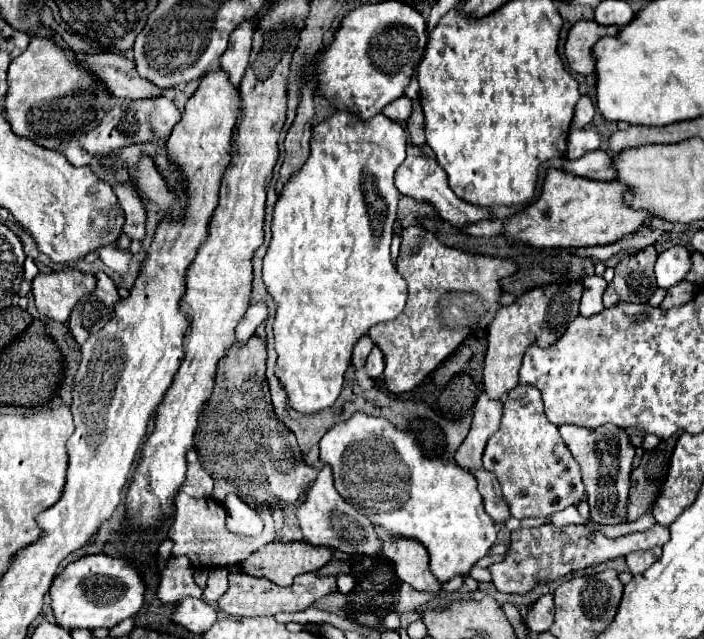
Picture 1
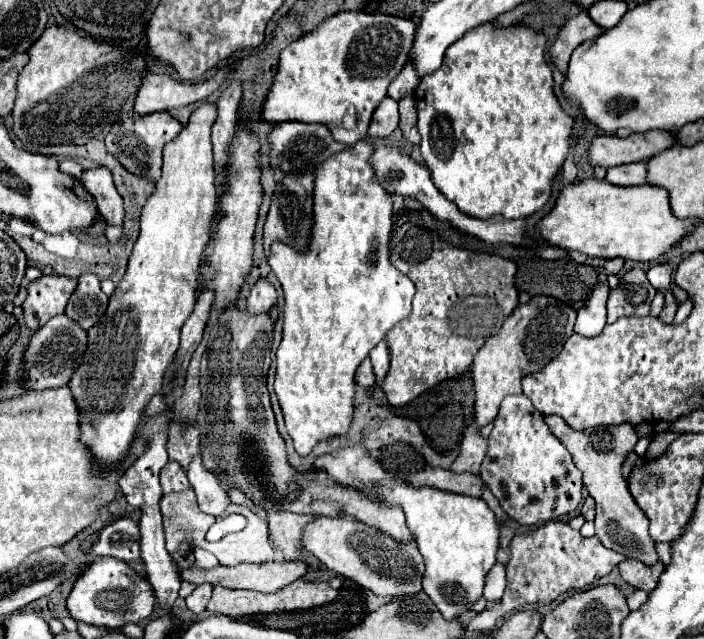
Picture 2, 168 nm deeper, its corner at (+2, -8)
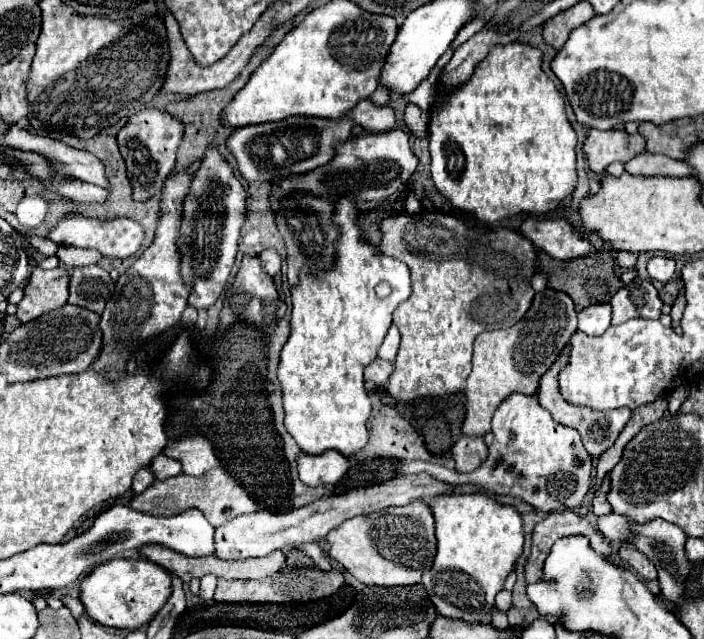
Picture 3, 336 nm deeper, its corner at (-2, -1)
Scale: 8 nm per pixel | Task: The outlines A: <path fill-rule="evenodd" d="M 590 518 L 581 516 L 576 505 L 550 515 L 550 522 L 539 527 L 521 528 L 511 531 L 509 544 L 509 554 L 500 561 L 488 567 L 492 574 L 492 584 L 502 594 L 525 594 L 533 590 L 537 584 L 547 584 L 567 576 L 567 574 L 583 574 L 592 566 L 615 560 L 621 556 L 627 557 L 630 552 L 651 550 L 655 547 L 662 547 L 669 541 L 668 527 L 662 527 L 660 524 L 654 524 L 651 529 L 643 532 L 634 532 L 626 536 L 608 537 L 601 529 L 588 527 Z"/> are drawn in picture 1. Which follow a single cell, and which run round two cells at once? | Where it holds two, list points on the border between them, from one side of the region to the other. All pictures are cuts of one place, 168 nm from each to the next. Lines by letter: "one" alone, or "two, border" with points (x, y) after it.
A: two, border (548, 523), (567, 523), (586, 525)

